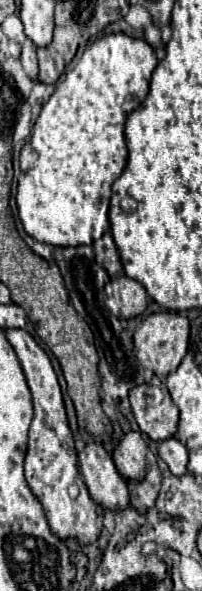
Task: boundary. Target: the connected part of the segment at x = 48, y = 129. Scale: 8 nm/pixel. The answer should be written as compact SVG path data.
M109 34L103 36L99 40L95 40L81 56L81 60L77 62L77 66L65 74L65 78L59 82L55 94L49 98L49 102L43 106L35 126L33 126L33 136L31 140L23 146L21 150L21 176L19 176L19 184L17 184L17 210L19 210L19 218L21 224L25 228L25 232L37 240L37 242L45 242L45 244L53 244L53 246L81 246L81 244L92 244L95 240L99 240L103 236L103 232L109 230L109 198L111 198L111 186L113 182L121 176L125 164L127 164L127 146L125 146L125 136L123 136L123 128L125 128L125 118L131 110L135 110L143 98L149 94L149 80L151 74L157 66L157 56L153 52L153 48L145 42L145 40L137 40L137 38L129 38L127 34Z

